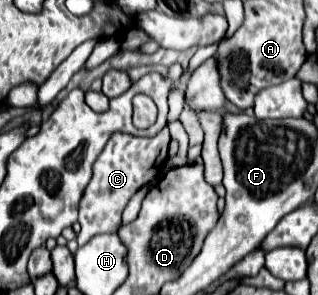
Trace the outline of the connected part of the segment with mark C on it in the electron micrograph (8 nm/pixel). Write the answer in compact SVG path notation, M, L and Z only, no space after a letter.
M163 128L157 136L135 138L131 134L113 134L105 150L93 166L93 178L85 188L85 194L79 204L79 224L81 232L77 234L79 246L89 242L95 234L117 232L121 228L121 214L129 198L147 182L151 182L167 160L169 146L169 128Z

